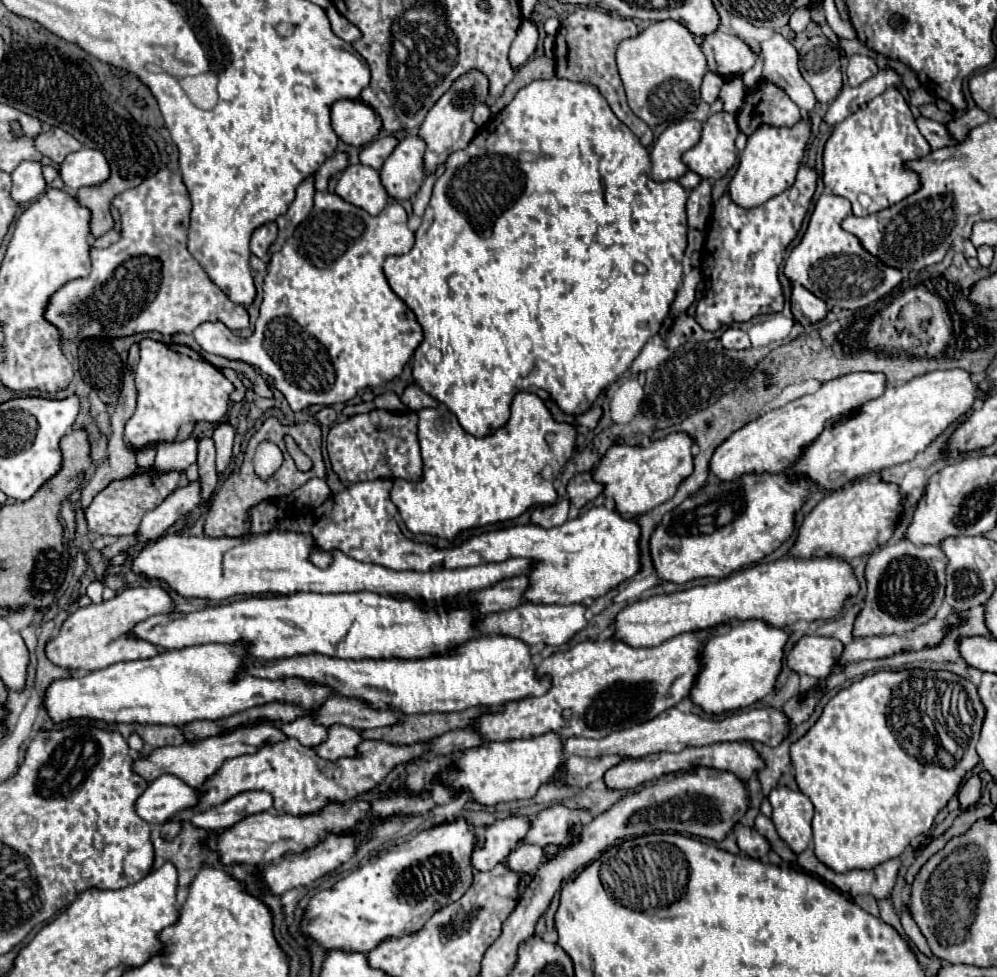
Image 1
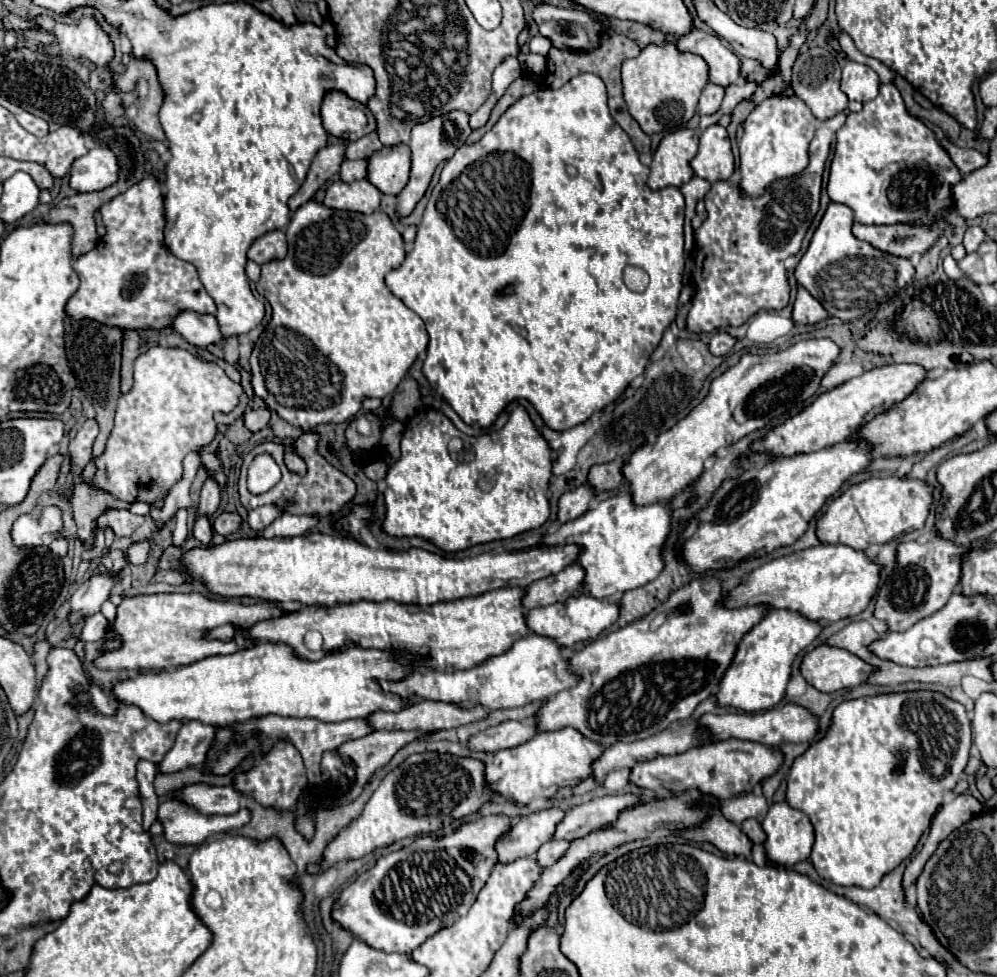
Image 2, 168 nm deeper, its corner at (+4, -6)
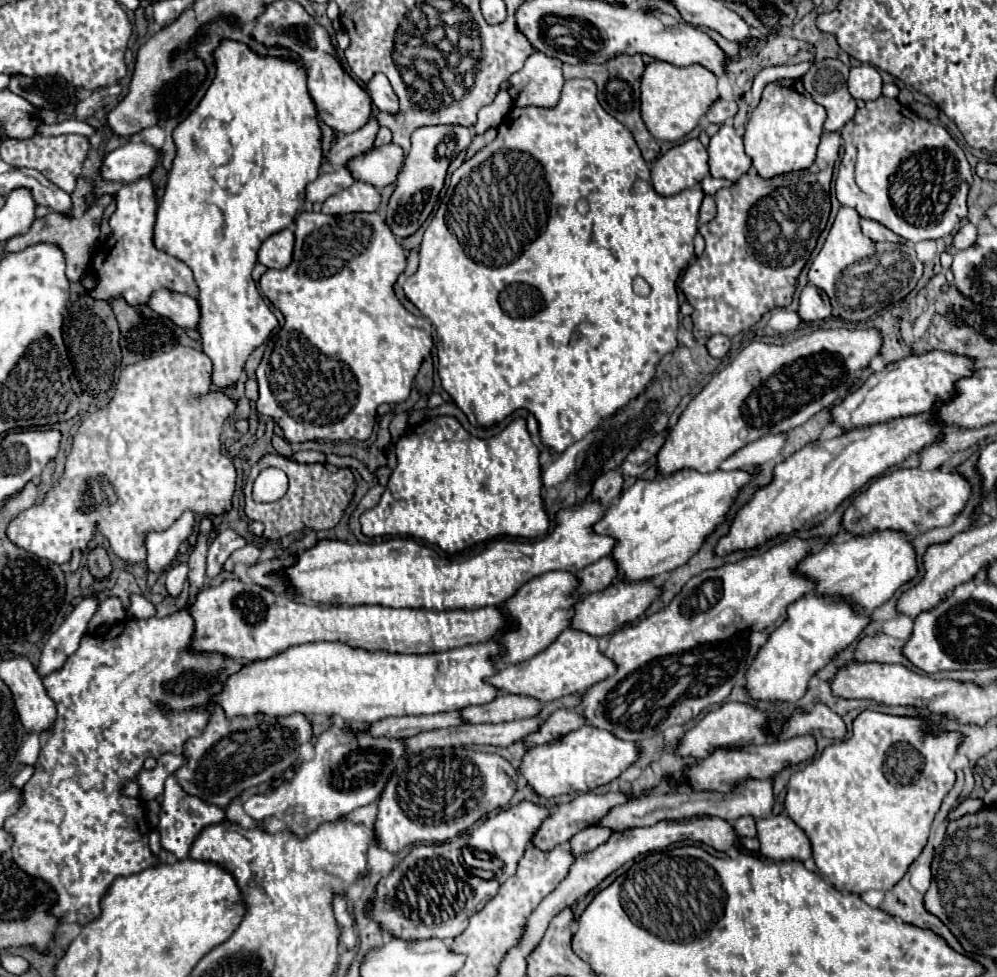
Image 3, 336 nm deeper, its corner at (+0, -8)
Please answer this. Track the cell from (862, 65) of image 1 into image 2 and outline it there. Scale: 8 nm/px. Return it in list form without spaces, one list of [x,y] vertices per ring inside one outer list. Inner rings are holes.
[[[848,61],[842,69],[842,91],[848,95],[850,101],[866,103],[878,95],[880,79],[878,75],[860,63]]]

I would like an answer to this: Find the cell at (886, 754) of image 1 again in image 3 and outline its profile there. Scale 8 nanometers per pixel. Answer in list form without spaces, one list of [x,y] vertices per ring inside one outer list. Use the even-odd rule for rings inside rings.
[[[864,711],[854,721],[850,739],[826,747],[818,759],[796,771],[788,781],[784,807],[788,817],[808,835],[818,873],[838,891],[856,895],[870,889],[892,889],[922,853],[934,815],[956,781],[950,761],[958,745],[958,733],[928,733],[926,723],[918,717]]]

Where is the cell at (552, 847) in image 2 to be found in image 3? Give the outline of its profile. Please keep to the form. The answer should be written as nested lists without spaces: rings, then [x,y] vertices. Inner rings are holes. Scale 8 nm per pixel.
[[[602,825],[588,827],[588,829],[576,833],[570,839],[570,849],[572,849],[574,855],[582,855],[582,853],[588,853],[588,851],[594,851],[598,845],[606,843],[612,833],[614,831],[610,827],[602,827]]]

